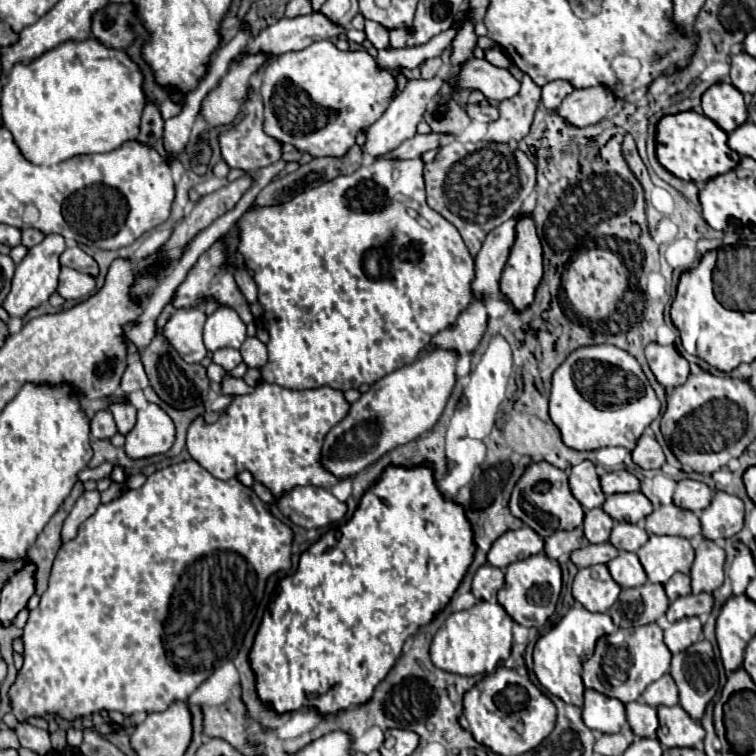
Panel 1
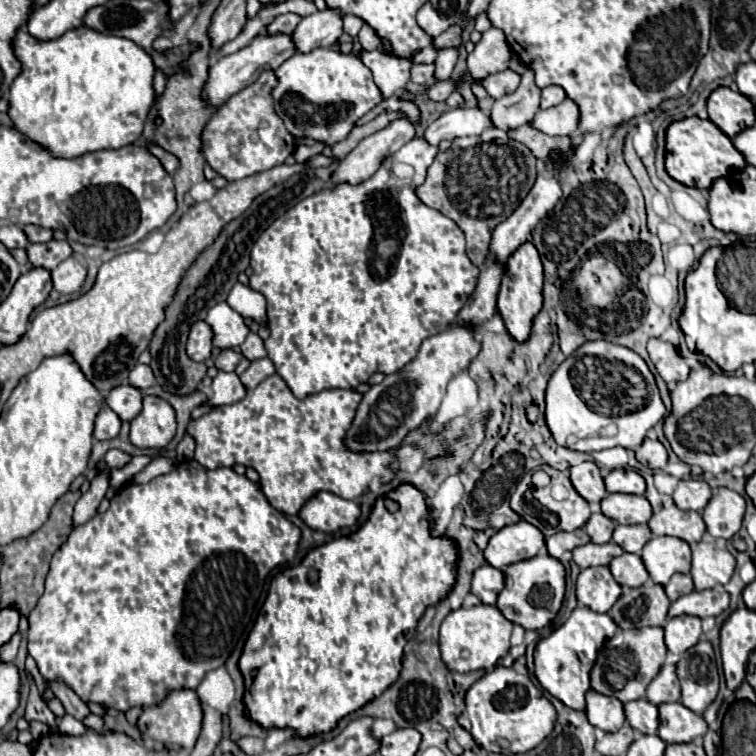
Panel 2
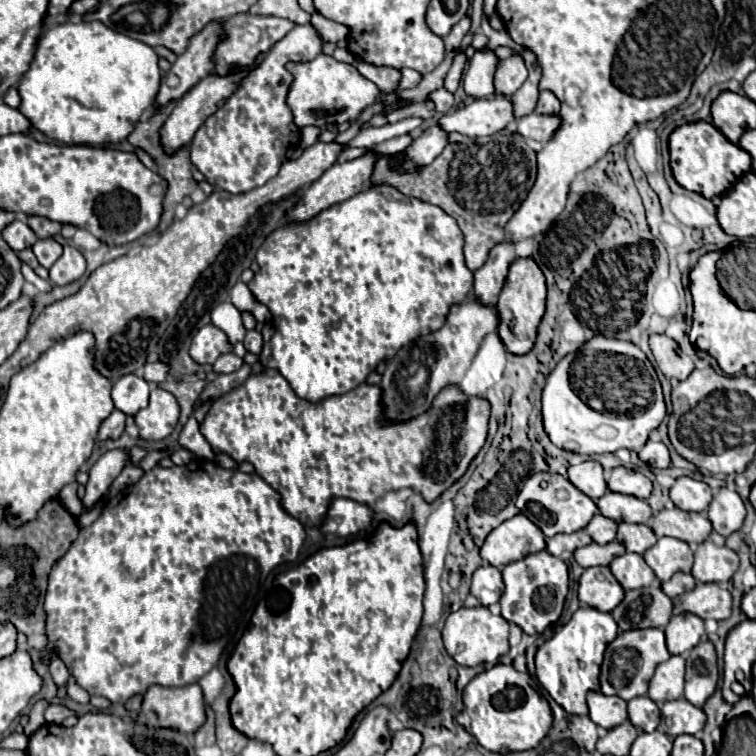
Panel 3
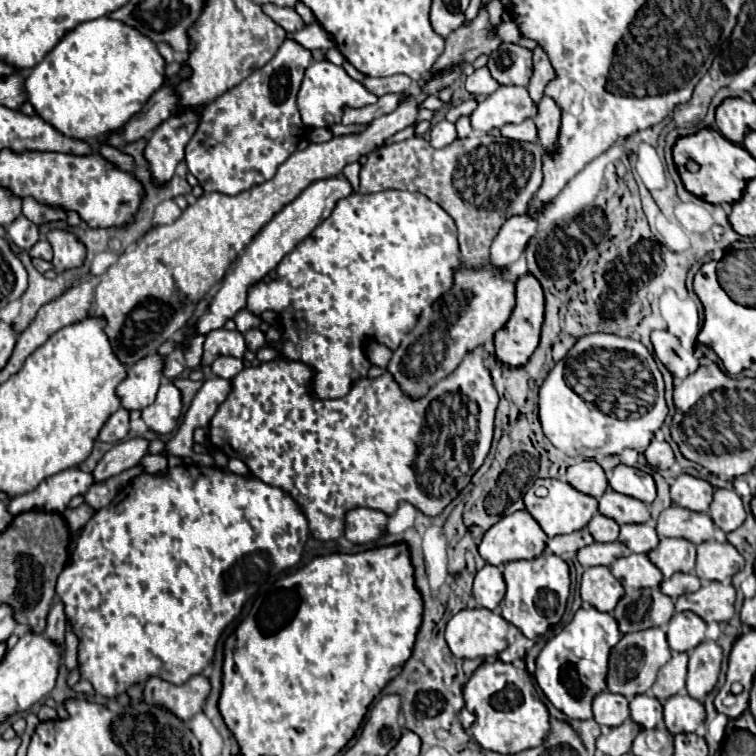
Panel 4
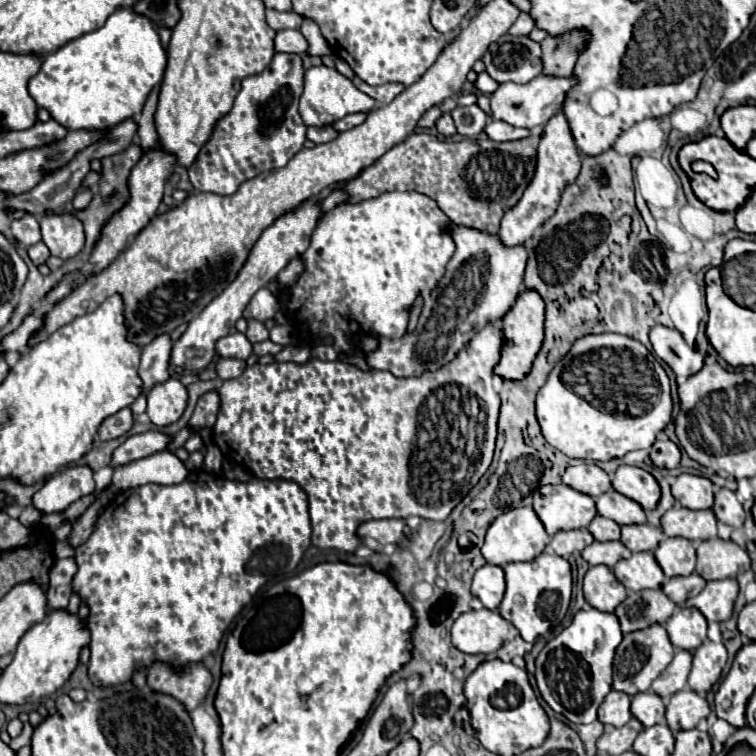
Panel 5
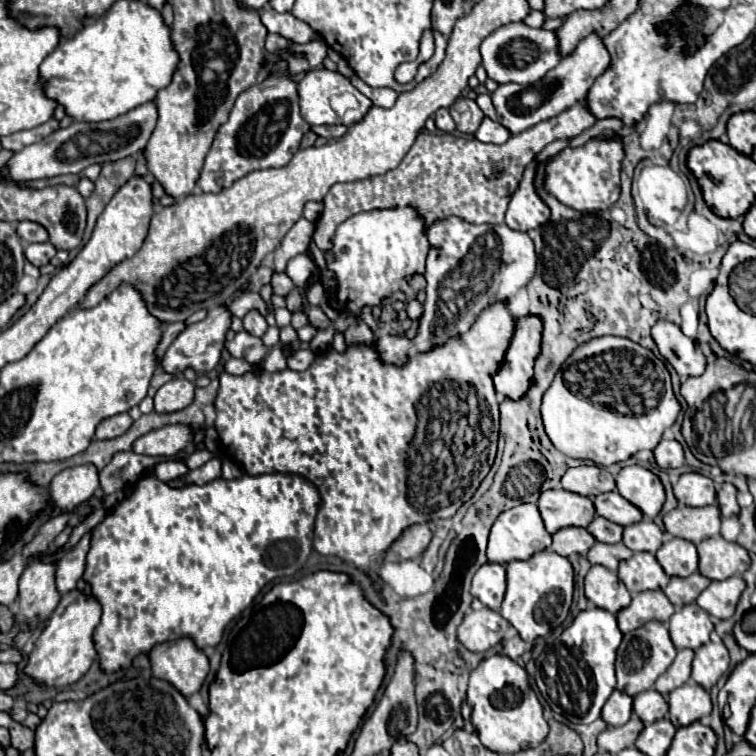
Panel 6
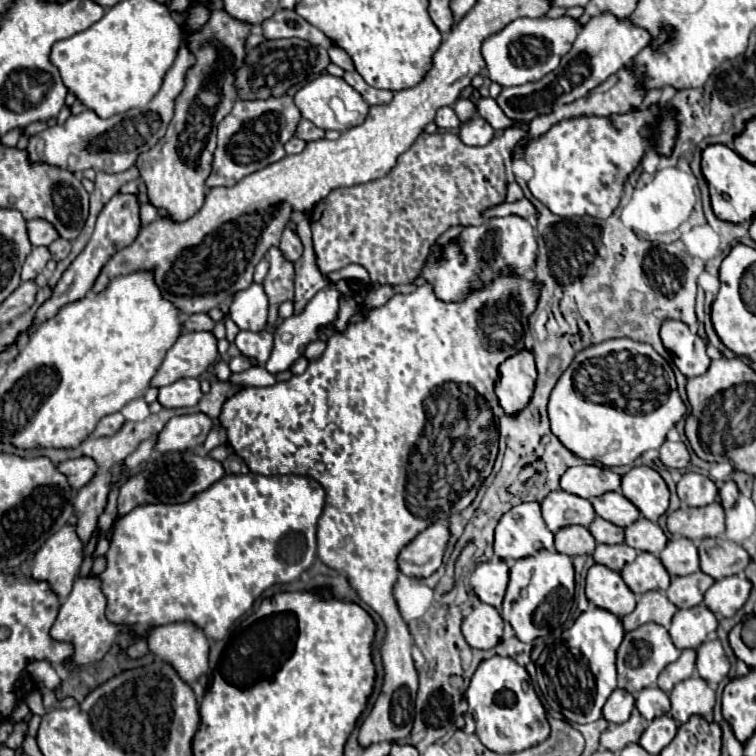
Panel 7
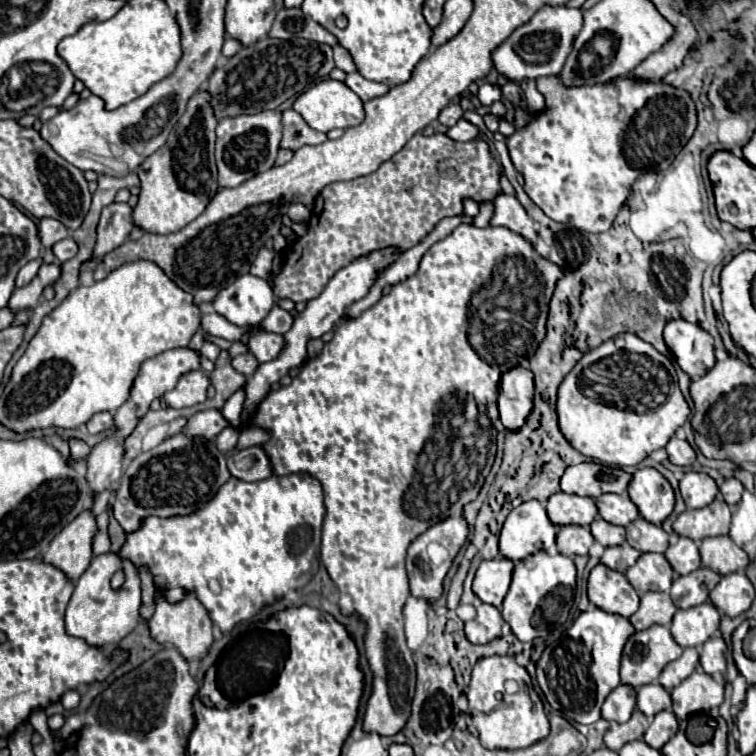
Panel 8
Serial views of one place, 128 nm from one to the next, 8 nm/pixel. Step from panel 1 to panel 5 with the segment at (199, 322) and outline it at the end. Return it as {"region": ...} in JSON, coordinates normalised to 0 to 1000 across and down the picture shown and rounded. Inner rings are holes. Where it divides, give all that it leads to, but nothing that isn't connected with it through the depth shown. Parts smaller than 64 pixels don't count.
{"region":[[[310,439],[310,442],[302,442],[286,452],[286,466],[291,471],[328,476],[333,471],[333,452],[323,442]]]}

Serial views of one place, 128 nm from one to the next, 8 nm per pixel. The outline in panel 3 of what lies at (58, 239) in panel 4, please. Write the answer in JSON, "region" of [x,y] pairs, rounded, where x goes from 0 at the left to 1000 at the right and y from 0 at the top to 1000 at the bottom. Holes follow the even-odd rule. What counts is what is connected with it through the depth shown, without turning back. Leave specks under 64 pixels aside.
{"region":[[[85,325],[82,339],[66,354],[66,370],[77,378],[85,378],[103,370],[111,360],[114,360],[114,344],[108,333],[98,325]]]}

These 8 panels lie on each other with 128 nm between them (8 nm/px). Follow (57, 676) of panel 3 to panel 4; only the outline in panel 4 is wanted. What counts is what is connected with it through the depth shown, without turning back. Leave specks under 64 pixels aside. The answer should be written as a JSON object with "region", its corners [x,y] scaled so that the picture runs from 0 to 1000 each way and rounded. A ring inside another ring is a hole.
{"region":[[[74,791],[74,796],[71,796],[69,804],[66,804],[66,812],[63,812],[58,839],[61,839],[63,844],[69,844],[71,849],[85,852],[85,831],[87,831],[85,802],[82,802],[82,796],[77,796],[77,791]]]}

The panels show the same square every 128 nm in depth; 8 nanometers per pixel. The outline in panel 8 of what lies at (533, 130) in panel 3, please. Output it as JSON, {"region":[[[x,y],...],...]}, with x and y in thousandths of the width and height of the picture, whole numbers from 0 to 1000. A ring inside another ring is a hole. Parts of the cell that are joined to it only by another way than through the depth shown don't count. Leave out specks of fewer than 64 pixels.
{"region":[[[608,156],[606,164],[601,164],[590,172],[590,180],[598,185],[606,185],[606,188],[619,188],[619,185],[632,183],[632,169],[624,167],[622,161],[616,161],[614,156]]]}

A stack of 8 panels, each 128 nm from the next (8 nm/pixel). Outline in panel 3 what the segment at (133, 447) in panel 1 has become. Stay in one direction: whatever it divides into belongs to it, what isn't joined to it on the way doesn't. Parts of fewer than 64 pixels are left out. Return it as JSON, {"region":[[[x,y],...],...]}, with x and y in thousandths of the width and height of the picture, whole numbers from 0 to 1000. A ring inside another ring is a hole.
{"region":[[[201,508],[198,534],[180,548],[180,561],[185,563],[185,579],[190,582],[214,582],[228,574],[235,558],[238,542],[235,529],[222,516]]]}

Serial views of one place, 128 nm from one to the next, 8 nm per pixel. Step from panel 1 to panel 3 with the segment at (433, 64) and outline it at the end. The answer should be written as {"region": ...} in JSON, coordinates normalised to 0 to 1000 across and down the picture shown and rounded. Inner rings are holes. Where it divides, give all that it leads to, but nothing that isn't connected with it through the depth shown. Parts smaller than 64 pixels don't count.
{"region":[[[532,90],[529,95],[532,95],[532,103],[529,103],[529,111],[526,111],[526,122],[537,119],[537,116],[548,116],[558,103],[550,93],[542,93],[542,90]]]}

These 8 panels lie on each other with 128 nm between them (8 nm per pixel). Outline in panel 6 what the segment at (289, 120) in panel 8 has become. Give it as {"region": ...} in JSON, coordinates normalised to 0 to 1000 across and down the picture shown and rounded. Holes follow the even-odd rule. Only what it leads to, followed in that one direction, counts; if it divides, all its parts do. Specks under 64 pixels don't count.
{"region":[[[413,167],[410,172],[426,183],[450,183],[458,175],[458,167]]]}

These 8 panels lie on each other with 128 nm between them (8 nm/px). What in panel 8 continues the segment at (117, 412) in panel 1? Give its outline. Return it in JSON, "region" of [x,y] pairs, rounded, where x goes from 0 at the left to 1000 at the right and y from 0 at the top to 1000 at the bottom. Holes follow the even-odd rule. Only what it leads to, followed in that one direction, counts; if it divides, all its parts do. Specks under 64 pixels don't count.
{"region":[[[286,413],[267,418],[267,437],[280,442],[280,444],[299,447],[304,452],[315,452],[325,439],[333,439],[333,434],[317,434],[317,431],[310,431],[310,429],[299,426],[299,421],[294,421]]]}

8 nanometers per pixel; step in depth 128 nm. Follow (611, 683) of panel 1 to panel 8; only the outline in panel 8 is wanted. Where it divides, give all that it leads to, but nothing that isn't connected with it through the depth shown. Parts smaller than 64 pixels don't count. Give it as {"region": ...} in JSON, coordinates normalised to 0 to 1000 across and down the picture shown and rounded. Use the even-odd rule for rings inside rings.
{"region":[[[865,825],[831,844],[823,865],[820,897],[839,910],[870,902],[876,884],[899,865],[902,857],[894,852],[886,833]]]}

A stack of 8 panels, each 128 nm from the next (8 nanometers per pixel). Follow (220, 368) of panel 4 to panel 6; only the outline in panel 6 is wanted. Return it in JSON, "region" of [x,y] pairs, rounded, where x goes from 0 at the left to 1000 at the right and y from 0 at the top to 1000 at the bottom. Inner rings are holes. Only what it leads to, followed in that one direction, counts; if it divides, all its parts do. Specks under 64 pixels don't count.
{"region":[[[304,474],[304,476],[299,479],[299,484],[296,484],[296,489],[299,489],[302,495],[310,495],[310,497],[320,497],[320,495],[325,495],[331,487],[333,487],[333,484],[331,484],[325,476],[317,476],[317,474]]]}

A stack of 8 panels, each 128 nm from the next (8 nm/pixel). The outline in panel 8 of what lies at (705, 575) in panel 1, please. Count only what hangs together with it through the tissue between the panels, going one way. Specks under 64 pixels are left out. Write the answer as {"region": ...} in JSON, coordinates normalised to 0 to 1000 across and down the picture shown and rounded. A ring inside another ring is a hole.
{"region":[[[944,709],[934,712],[926,720],[926,735],[929,746],[952,762],[968,759],[968,757],[984,757],[989,749],[989,733],[976,725],[966,709]]]}

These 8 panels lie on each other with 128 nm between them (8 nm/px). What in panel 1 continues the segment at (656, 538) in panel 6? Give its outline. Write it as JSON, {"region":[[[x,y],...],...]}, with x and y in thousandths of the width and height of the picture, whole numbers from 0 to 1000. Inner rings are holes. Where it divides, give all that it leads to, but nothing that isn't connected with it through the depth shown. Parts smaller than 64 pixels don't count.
{"region":[[[815,690],[807,706],[807,720],[828,730],[841,730],[854,714],[857,714],[857,704],[849,696],[831,690]]]}

